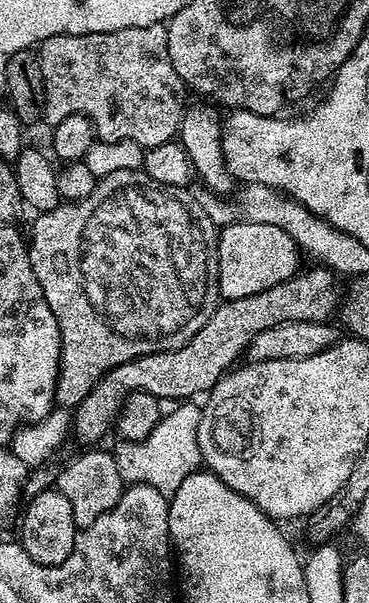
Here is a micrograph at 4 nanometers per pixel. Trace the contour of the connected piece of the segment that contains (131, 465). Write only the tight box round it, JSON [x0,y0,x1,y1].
[113,402,201,494]

